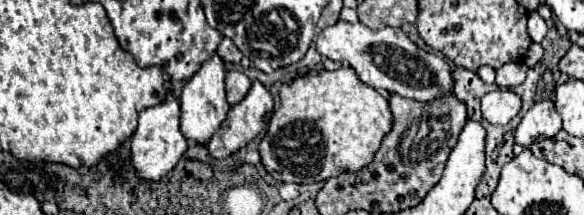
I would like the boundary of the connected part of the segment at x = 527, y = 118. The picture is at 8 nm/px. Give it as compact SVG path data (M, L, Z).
M543 100L533 104L529 112L521 118L515 130L515 142L527 148L537 140L555 136L559 130L561 130L561 116L555 110L555 104L551 100Z

